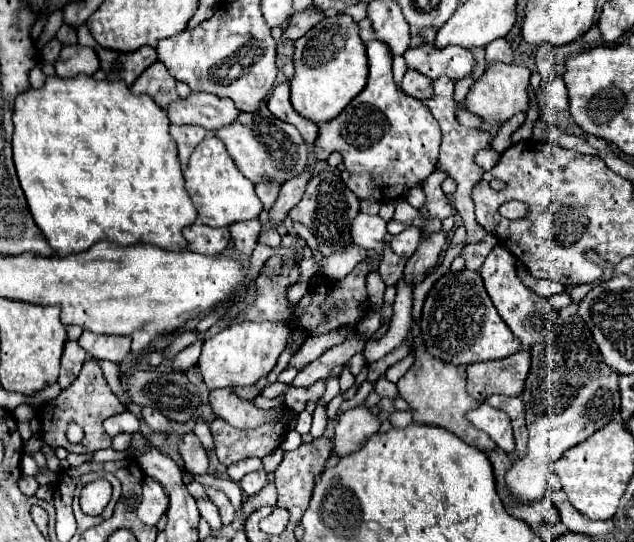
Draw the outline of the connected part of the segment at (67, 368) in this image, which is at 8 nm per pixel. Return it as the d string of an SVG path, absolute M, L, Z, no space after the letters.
M69 340L65 344L63 358L61 358L61 376L59 376L61 388L67 388L79 376L79 370L85 360L87 360L87 352L77 342Z

